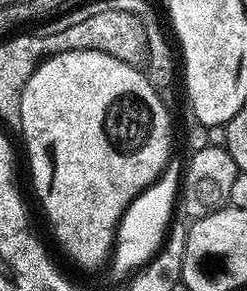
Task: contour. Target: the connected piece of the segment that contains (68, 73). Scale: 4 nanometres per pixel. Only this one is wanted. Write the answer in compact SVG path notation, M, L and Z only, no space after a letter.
M75 50L74 52L62 52L56 56L50 56L25 82L21 94L21 118L19 119L18 131L23 132L23 144L27 147L27 160L31 163L31 184L35 187L35 196L39 199L39 204L43 207L48 222L51 223L51 232L55 235L56 242L81 267L95 268L98 264L104 263L103 265L106 265L108 263L116 245L115 234L118 230L119 220L126 214L126 208L162 175L168 160L173 156L173 151L171 151L171 116L167 112L170 112L168 105L161 102L153 85L136 65L117 62L117 58L95 50Z

